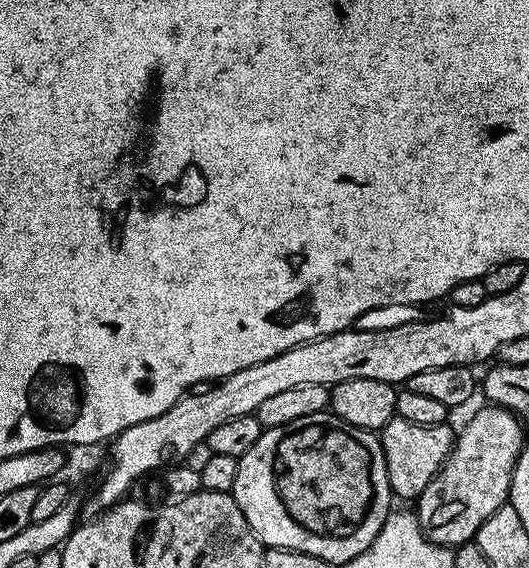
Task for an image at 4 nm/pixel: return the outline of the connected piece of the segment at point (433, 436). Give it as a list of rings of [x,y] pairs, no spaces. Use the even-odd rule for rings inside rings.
[[[398,417],[391,419],[379,435],[379,440],[385,453],[385,465],[389,473],[389,485],[396,496],[403,499],[418,500],[419,494],[427,488],[429,481],[443,468],[443,462],[449,457],[452,447],[455,446],[456,428],[451,428],[450,422],[437,425],[413,425],[413,421],[405,421]]]

